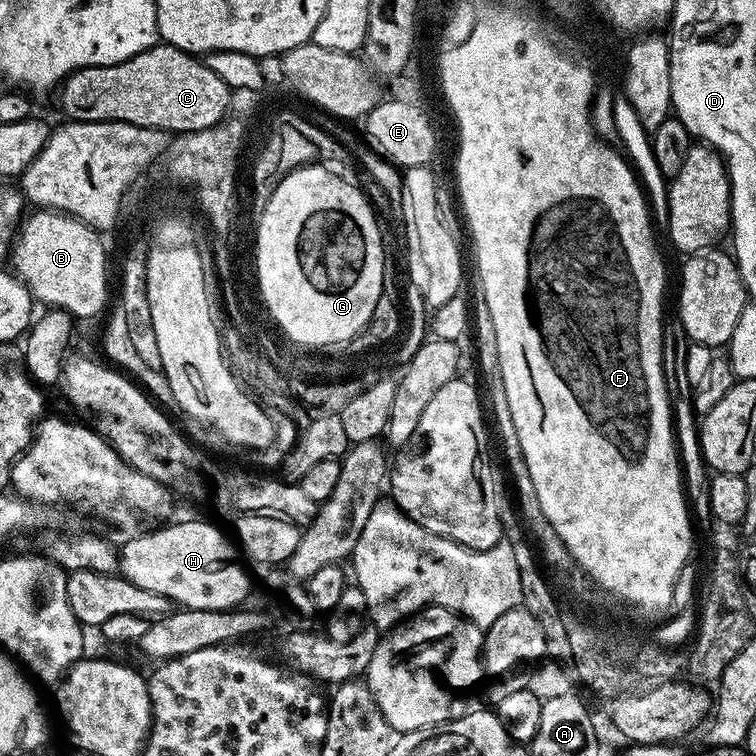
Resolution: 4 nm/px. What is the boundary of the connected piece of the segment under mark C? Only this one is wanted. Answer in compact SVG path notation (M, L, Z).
M157 42L154 47L147 48L142 54L138 54L134 58L130 58L121 64L111 64L110 66L90 66L89 68L79 68L76 72L71 72L64 77L59 85L60 92L60 108L65 112L67 119L72 122L126 122L134 126L142 126L143 128L158 128L165 134L177 134L188 132L204 132L208 129L214 129L229 115L228 103L234 96L233 89L226 86L226 82L222 82L222 78L218 78L218 74L214 74L214 70L210 70L210 66L206 66L203 59L197 58L193 53L184 52L181 48L175 48L173 44Z

